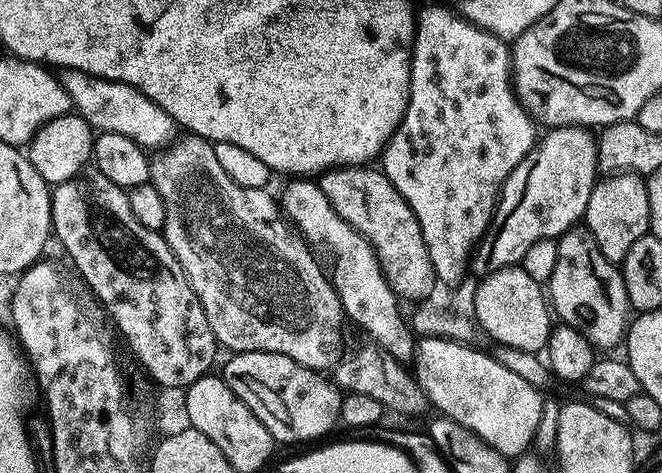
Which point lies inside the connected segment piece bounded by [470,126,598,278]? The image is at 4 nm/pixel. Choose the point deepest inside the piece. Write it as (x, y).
(547, 193)

